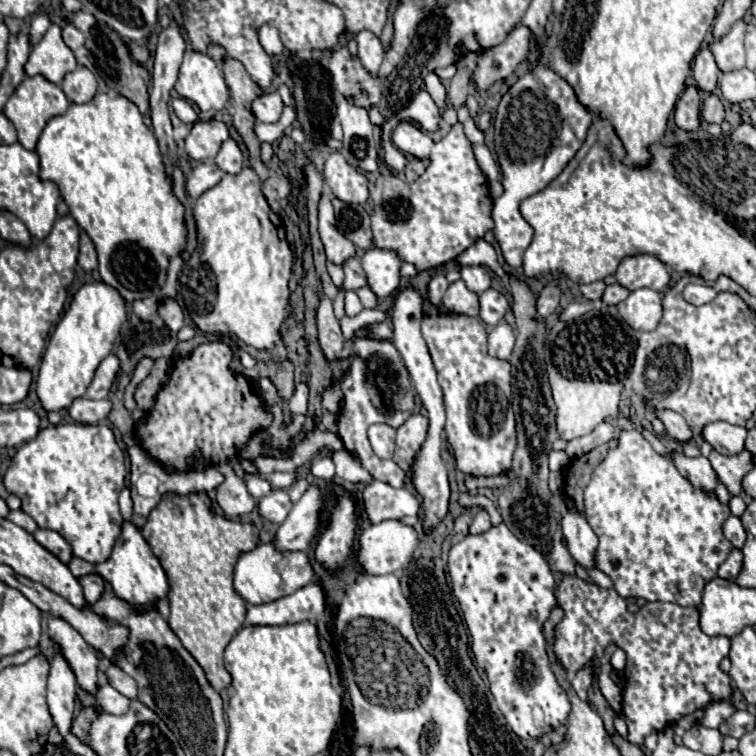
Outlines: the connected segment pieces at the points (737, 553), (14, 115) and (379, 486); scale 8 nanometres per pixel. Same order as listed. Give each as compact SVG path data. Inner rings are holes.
M734 548L728 558L724 560L724 564L718 568L718 576L726 578L726 580L734 580L740 572L740 564L742 564L742 550Z
M26 76L20 86L14 90L12 98L8 98L6 106L4 106L4 116L14 124L16 132L18 132L18 142L28 148L28 150L34 150L36 142L38 142L38 136L42 132L42 128L46 126L46 122L60 114L60 112L66 112L70 100L66 98L66 94L62 92L62 88L50 80L46 80L44 76Z
M374 480L364 488L362 502L372 524L420 514L420 502L410 490L392 488L390 484L384 484L378 480Z

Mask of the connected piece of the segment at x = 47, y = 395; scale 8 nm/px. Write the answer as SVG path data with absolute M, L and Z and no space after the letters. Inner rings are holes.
M104 282L84 284L76 292L70 308L58 322L48 342L48 348L42 356L36 394L46 412L60 412L64 408L70 408L70 404L76 398L84 396L98 364L104 360L104 356L112 352L114 340L124 320L126 320L124 298L114 288L108 288L108 284Z

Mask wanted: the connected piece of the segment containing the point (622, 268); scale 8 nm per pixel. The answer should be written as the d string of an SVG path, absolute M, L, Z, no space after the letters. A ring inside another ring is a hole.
M636 254L620 262L616 270L616 280L628 290L652 288L656 292L662 292L670 282L670 272L668 266L660 262L656 256Z

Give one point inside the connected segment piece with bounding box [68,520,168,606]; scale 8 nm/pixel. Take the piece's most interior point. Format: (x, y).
(137, 577)

